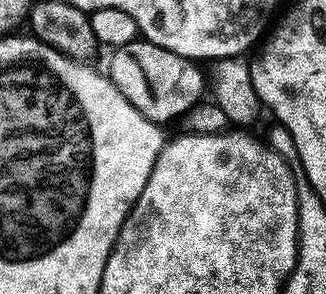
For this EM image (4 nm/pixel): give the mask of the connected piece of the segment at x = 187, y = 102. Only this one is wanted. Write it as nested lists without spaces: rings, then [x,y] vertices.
[[[139,37],[131,45],[123,45],[112,52],[107,66],[107,74],[113,84],[147,117],[158,125],[166,125],[172,119],[188,116],[189,110],[202,102],[207,91],[205,75],[198,64],[191,59],[184,59],[182,55],[171,53],[171,49],[163,49],[154,43]]]

